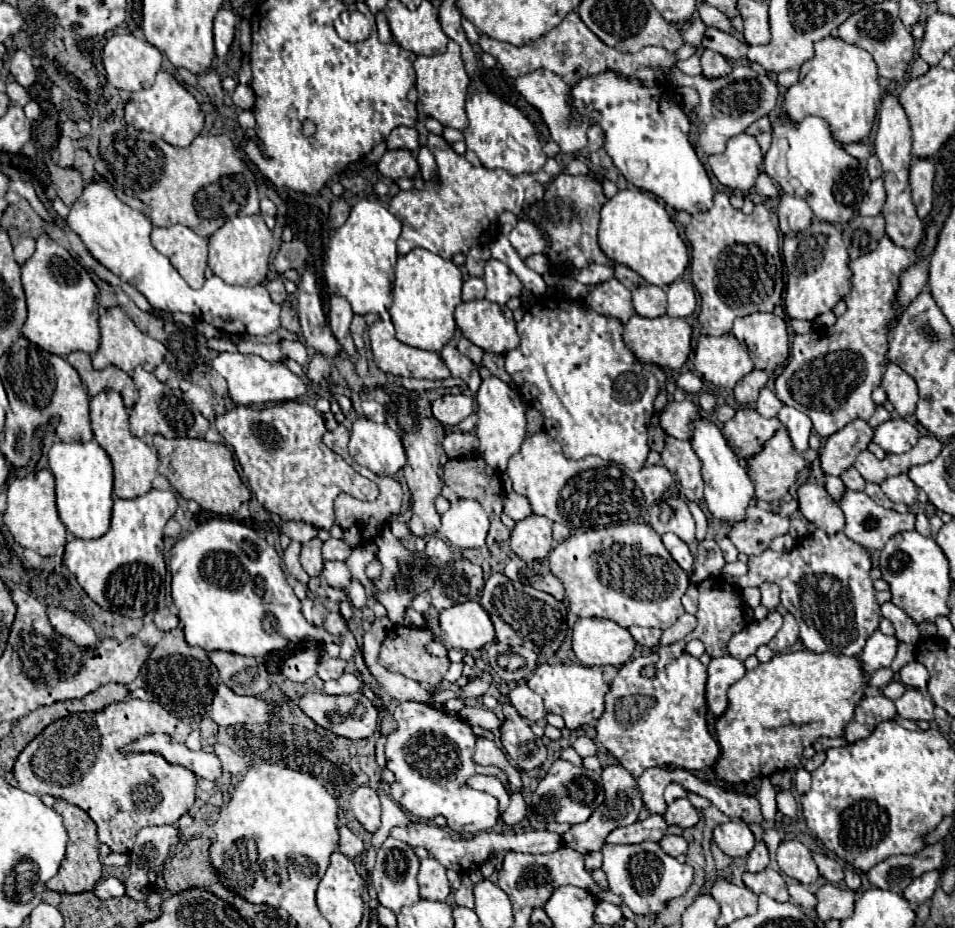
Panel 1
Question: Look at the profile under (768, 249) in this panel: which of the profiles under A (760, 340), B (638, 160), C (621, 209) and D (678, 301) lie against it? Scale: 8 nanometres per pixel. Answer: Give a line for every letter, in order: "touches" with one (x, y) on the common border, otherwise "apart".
A: touches (748, 314)
B: touches (708, 209)
C: touches (688, 249)
D: touches (696, 293)

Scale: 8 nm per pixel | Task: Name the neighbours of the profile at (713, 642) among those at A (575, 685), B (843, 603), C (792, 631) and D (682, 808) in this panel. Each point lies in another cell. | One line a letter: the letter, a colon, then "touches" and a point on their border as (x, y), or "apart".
A: apart
B: touches (732, 584)
C: apart
D: apart

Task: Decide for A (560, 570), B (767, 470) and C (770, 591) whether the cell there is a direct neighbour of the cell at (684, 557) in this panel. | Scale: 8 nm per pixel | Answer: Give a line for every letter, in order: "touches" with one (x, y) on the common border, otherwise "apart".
A: touches (672, 556)
B: apart
C: apart

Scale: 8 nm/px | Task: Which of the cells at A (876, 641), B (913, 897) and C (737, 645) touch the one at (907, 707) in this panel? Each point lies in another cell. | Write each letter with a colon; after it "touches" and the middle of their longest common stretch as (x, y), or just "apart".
A: apart
B: apart
C: apart

